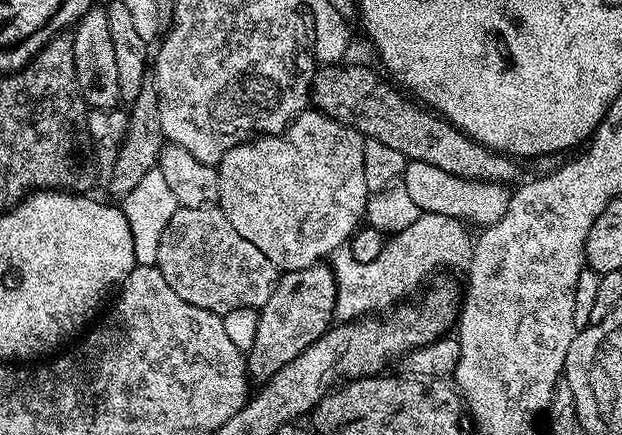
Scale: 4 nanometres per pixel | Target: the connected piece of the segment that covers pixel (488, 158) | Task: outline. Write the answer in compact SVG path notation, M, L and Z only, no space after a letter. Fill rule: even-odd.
M326 65L313 79L313 106L332 119L355 128L365 138L372 138L397 149L411 162L434 165L464 179L480 179L488 183L514 187L524 176L517 160L475 143L448 120L432 114L413 100L408 101L401 90L362 65Z

